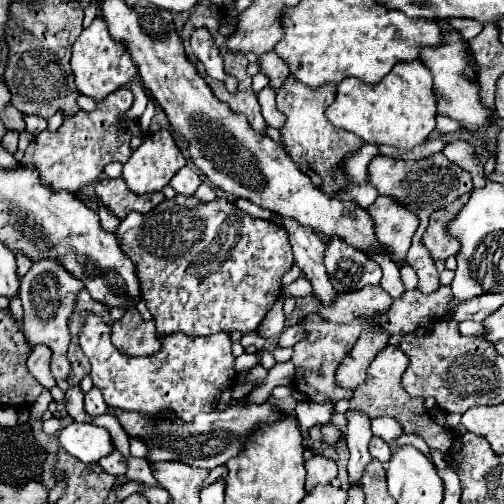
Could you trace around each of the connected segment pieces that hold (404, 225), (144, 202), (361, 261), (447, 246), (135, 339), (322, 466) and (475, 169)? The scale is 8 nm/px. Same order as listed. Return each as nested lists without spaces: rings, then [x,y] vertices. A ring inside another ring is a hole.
[[[379,196],[367,208],[367,212],[375,222],[377,242],[387,250],[387,256],[401,266],[411,246],[411,238],[419,226],[417,216],[413,216],[405,208],[399,208],[399,204],[395,204],[395,200],[387,196]]]
[[[105,178],[99,180],[95,184],[95,192],[99,196],[99,200],[113,210],[121,220],[131,212],[149,212],[153,210],[157,204],[161,204],[165,200],[163,192],[151,192],[151,196],[139,196],[135,192],[131,192],[127,188],[127,184],[123,182],[123,178]]]
[[[333,236],[325,250],[325,268],[337,292],[381,282],[381,268],[359,248]]]
[[[469,194],[461,196],[455,204],[441,208],[441,210],[435,210],[431,214],[429,226],[427,226],[423,240],[421,240],[425,244],[425,248],[431,252],[431,258],[447,260],[449,256],[459,252],[459,242],[455,238],[447,236],[447,232],[445,232],[445,222],[451,220],[451,216],[455,216],[463,208],[463,204],[467,204],[467,200],[469,200]]]
[[[135,308],[131,312],[125,312],[121,320],[111,322],[109,326],[113,346],[125,356],[151,356],[161,350],[155,322],[141,320],[141,314]]]
[[[311,456],[305,462],[307,468],[307,480],[305,480],[305,490],[311,492],[317,484],[329,484],[337,476],[337,466],[333,460],[327,460],[323,456]]]
[[[468,141],[448,143],[443,149],[443,154],[449,161],[471,172],[473,186],[483,186],[483,170],[479,166],[479,160],[475,158],[473,146]]]

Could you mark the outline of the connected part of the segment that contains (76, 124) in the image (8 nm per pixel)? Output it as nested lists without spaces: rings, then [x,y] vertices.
[[[119,88],[117,92],[107,96],[107,100],[101,100],[97,104],[97,110],[79,112],[79,114],[75,114],[75,118],[65,120],[59,130],[55,130],[55,132],[47,132],[45,130],[37,138],[33,138],[33,142],[25,150],[25,156],[23,156],[21,164],[33,166],[39,172],[41,184],[51,188],[51,192],[67,190],[71,194],[77,194],[85,184],[95,182],[109,162],[115,162],[115,160],[127,162],[129,160],[129,156],[131,156],[129,140],[131,140],[133,134],[139,134],[139,120],[119,120],[119,112],[129,110],[131,104],[133,104],[133,92],[129,88]]]

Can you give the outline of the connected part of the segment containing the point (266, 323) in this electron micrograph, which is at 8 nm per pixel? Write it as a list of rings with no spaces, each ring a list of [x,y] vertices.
[[[281,298],[273,304],[273,308],[267,312],[263,322],[259,324],[259,336],[263,338],[275,338],[285,330],[285,314],[283,314],[283,302]]]

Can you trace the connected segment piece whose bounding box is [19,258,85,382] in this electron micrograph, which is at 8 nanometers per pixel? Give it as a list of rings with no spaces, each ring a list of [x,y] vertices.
[[[47,258],[47,260],[35,260],[29,272],[21,278],[19,298],[23,302],[23,314],[25,314],[25,326],[23,334],[29,344],[47,344],[53,350],[51,358],[51,374],[55,382],[69,380],[71,364],[67,360],[67,346],[71,340],[67,320],[73,314],[73,308],[77,304],[77,294],[83,290],[83,282],[75,278],[59,260]]]

